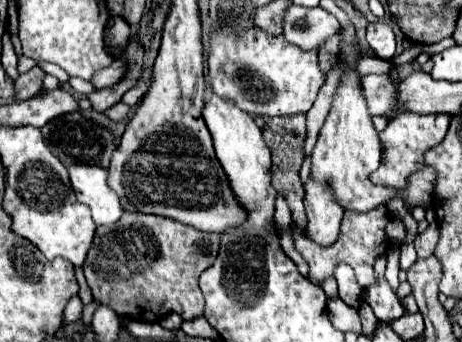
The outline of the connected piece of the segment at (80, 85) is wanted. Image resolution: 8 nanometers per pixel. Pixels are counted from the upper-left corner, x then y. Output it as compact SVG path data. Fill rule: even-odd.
M70 77L68 83L74 89L74 91L78 93L88 95L95 90L94 86L89 81L79 79L78 77Z

